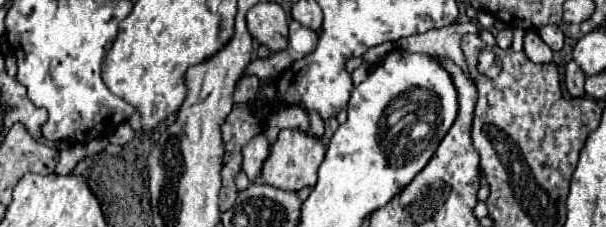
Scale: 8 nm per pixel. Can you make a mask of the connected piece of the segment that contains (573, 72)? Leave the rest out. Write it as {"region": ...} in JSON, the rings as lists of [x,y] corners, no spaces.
{"region":[[[572,60],[566,64],[566,74],[564,74],[564,84],[570,92],[570,96],[584,96],[584,80],[586,74],[580,70],[580,66]]]}

